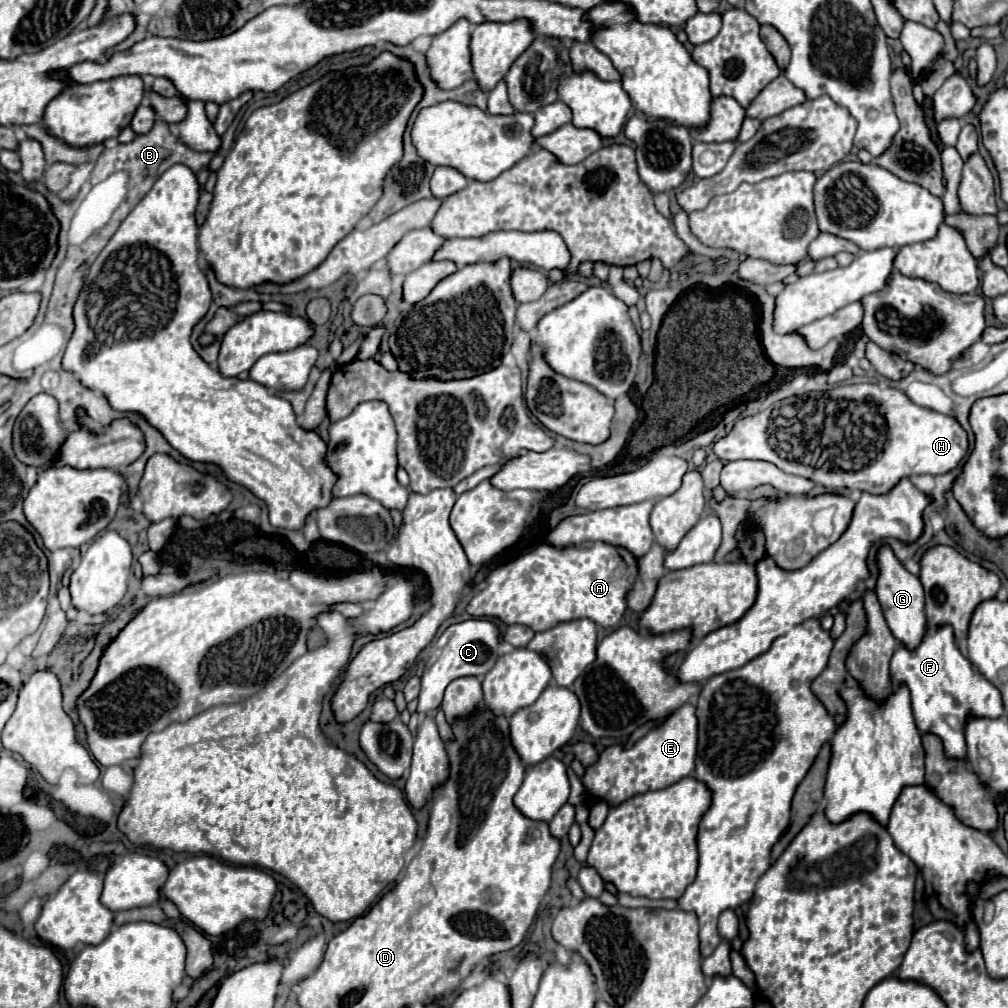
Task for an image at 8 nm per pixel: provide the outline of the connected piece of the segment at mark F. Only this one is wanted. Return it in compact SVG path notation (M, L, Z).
M950 625L940 629L928 629L920 647L914 651L900 647L890 661L890 675L894 689L898 689L900 685L908 687L918 731L922 735L936 735L944 745L946 757L950 759L966 759L966 719L996 719L1004 715L1000 691L990 681L986 681L960 653Z

